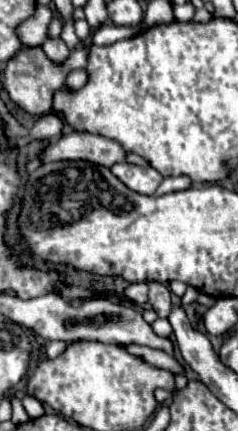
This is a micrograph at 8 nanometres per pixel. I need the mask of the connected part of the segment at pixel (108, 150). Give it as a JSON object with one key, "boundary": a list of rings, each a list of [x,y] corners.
{"boundary":[[[69,133],[59,139],[53,139],[53,143],[43,151],[41,159],[45,163],[51,161],[63,161],[63,159],[83,159],[95,165],[113,167],[115,163],[123,163],[127,157],[127,151],[117,145],[117,141],[91,135],[91,133]]]}

